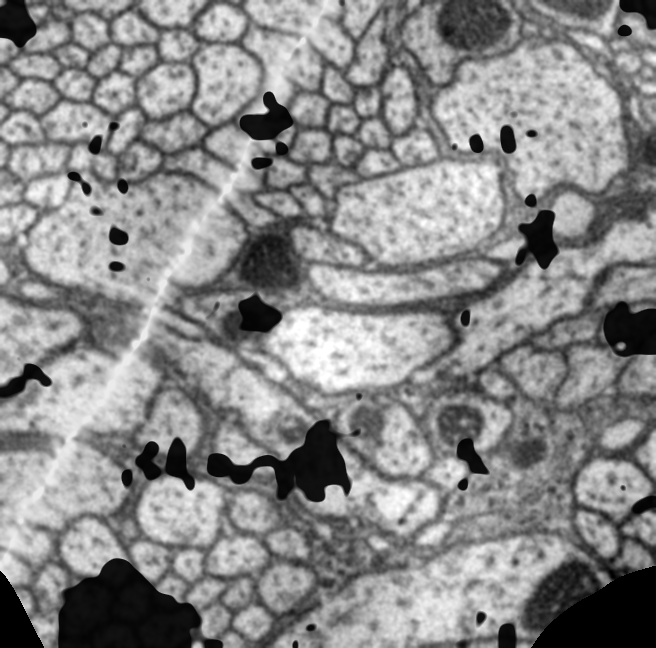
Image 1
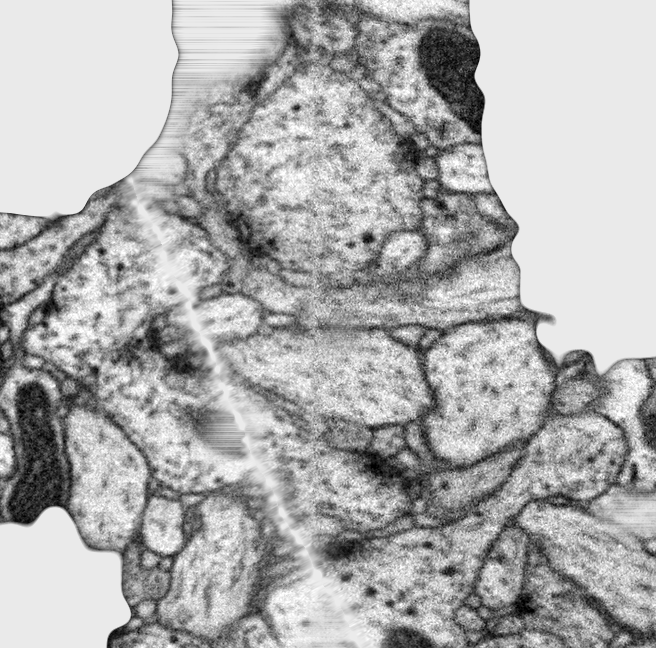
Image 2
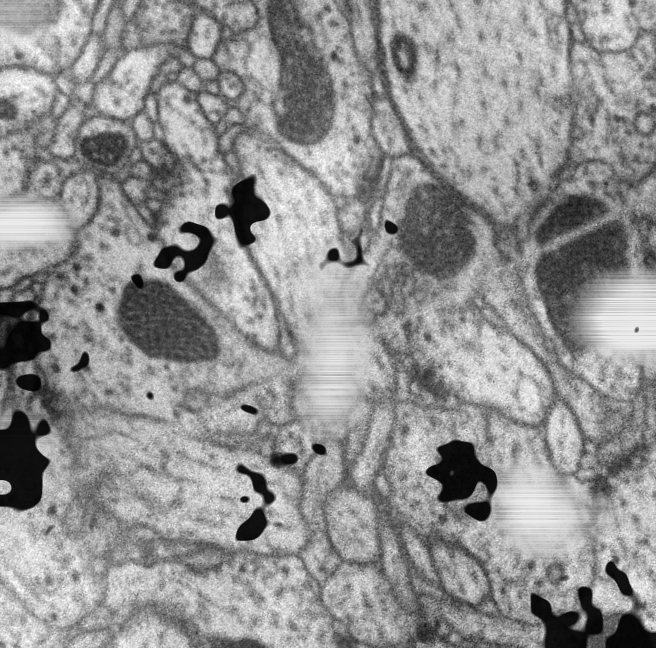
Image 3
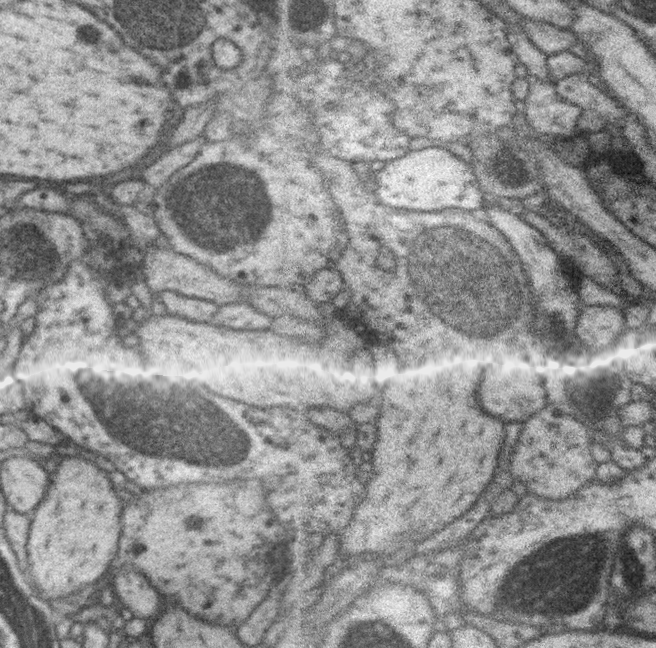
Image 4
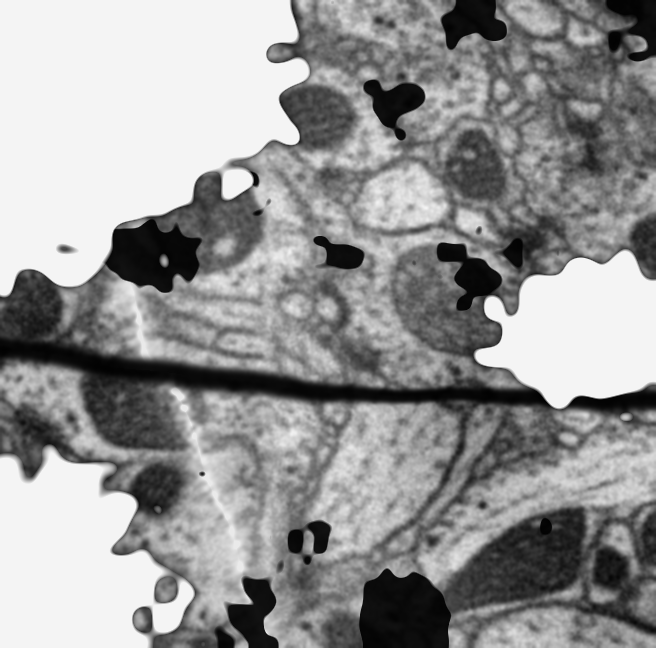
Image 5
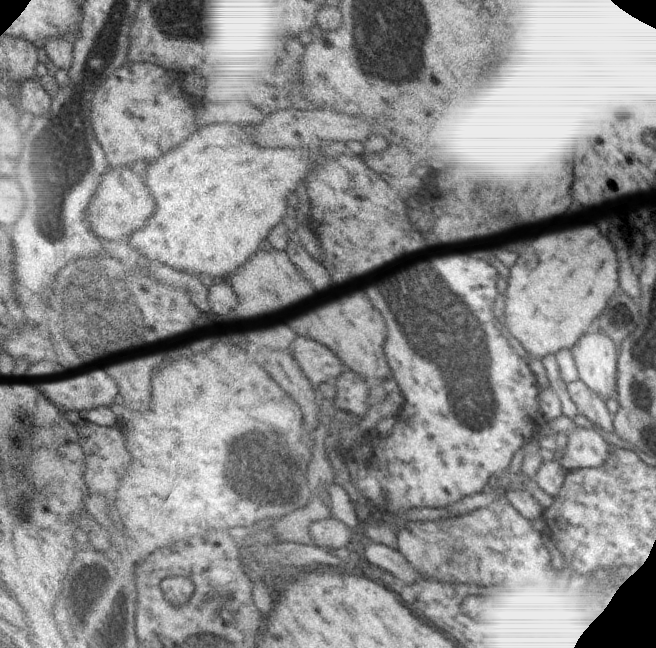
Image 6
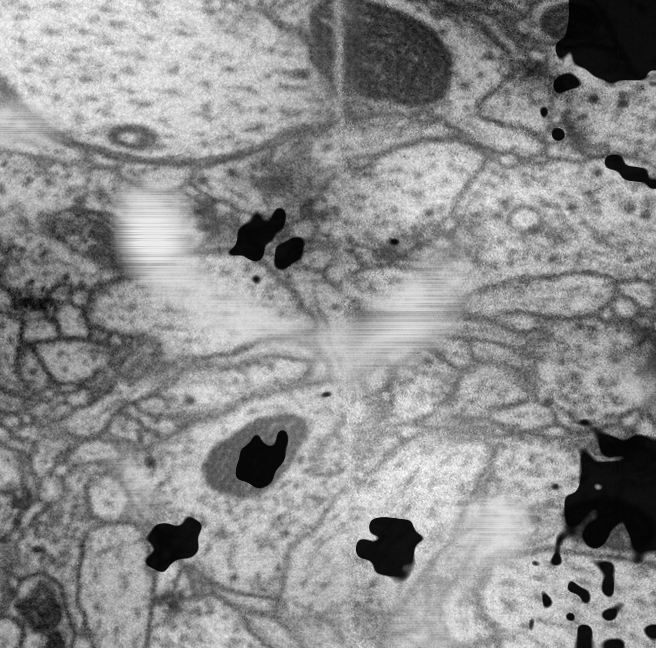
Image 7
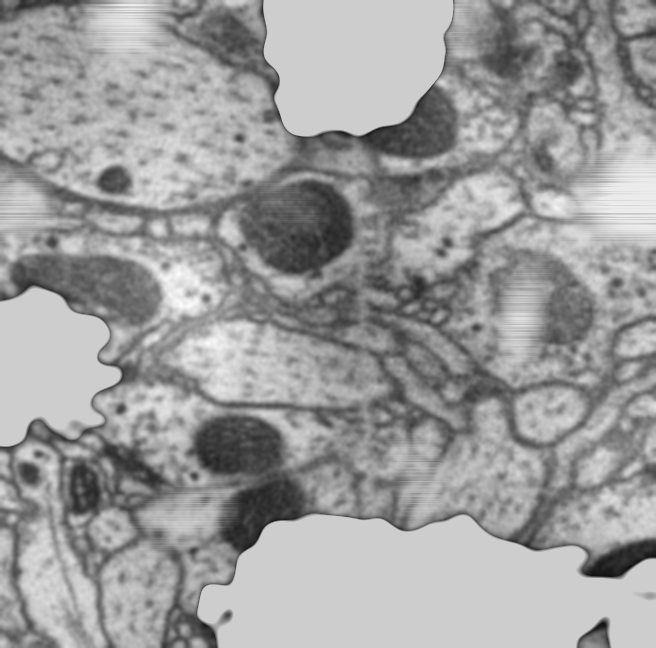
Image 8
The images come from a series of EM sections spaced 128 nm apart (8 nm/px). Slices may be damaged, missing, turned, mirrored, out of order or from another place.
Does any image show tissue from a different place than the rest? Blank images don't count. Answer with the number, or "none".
1

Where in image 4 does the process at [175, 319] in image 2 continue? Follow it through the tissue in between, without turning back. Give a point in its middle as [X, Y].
[192, 309]

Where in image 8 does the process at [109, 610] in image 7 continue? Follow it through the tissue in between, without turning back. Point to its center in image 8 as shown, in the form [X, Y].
[138, 586]

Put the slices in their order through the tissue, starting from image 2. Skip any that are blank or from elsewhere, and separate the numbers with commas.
2, 6, 4, 5, 8, 3, 7

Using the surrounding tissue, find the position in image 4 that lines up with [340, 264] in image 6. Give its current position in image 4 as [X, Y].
[306, 448]

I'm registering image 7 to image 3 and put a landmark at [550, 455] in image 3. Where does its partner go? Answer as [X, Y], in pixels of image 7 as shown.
[529, 165]

